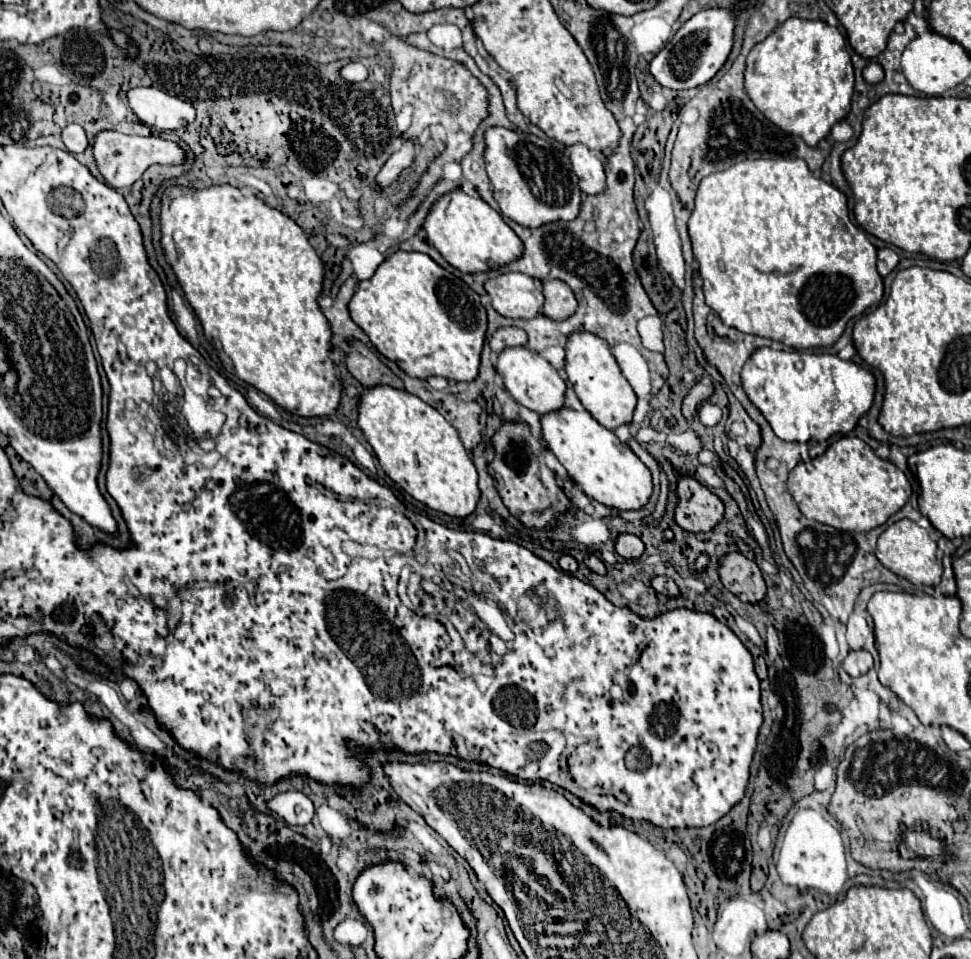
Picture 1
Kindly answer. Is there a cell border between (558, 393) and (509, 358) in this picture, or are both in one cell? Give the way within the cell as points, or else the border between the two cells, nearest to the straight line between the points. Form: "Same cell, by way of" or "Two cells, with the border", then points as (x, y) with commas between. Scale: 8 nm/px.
Same cell, by way of (510, 356)

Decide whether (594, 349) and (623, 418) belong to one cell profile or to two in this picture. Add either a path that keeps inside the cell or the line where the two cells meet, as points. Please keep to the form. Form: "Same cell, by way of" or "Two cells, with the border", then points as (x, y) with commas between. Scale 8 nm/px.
Same cell, by way of (615, 401)

